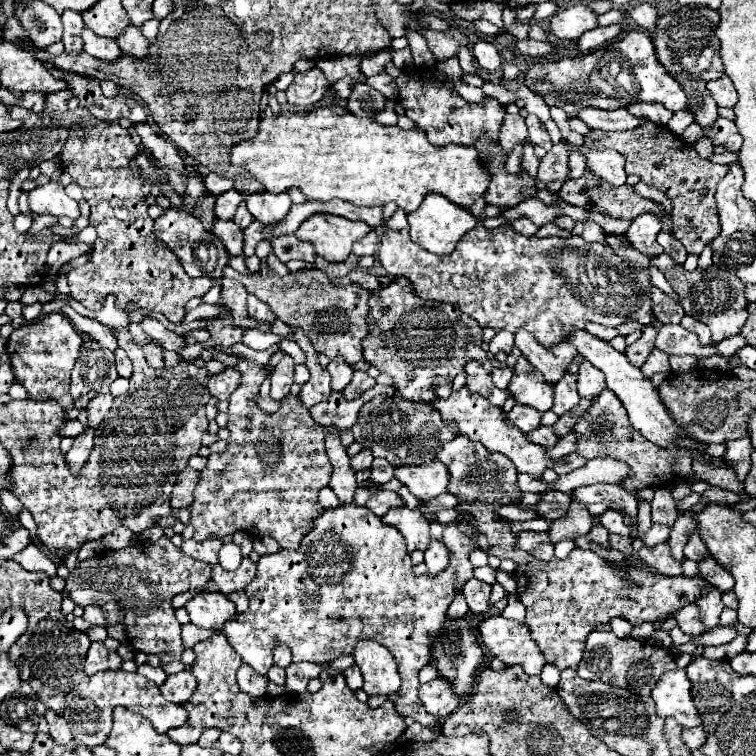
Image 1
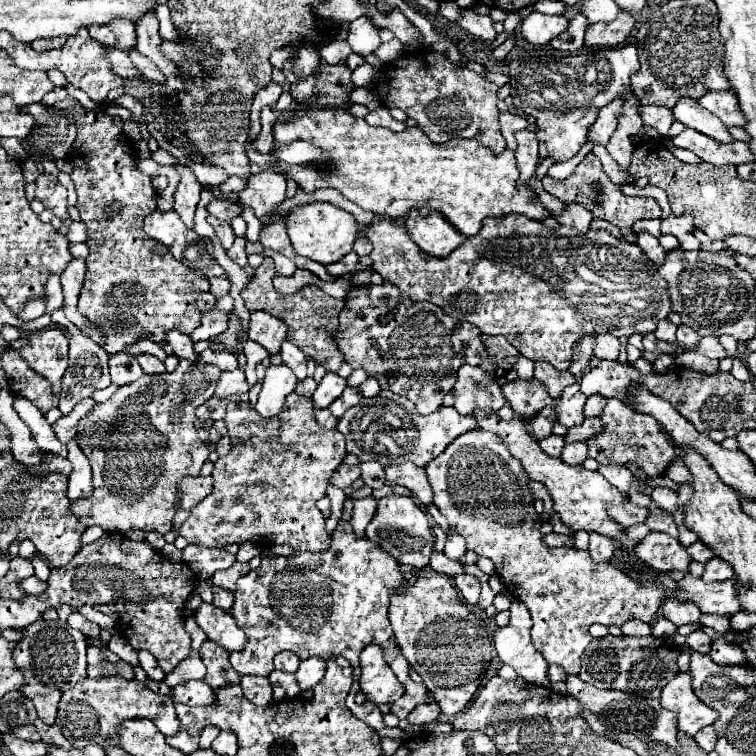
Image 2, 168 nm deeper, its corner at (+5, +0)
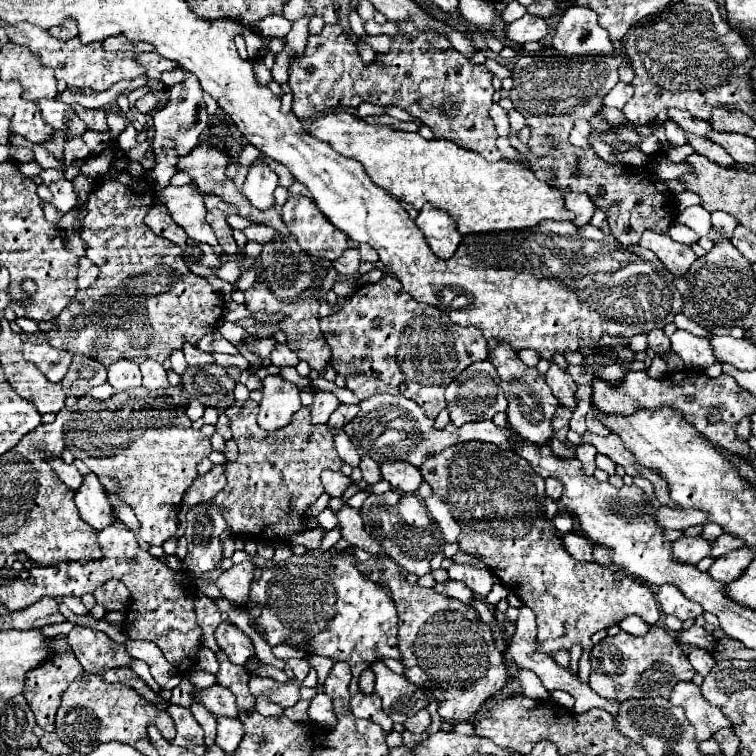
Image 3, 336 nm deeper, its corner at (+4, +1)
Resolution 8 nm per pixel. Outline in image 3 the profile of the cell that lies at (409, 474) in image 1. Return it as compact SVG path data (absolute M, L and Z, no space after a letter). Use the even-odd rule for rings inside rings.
M383 462L379 464L379 470L381 470L381 476L391 484L391 488L399 492L415 494L423 480L419 468L407 462Z

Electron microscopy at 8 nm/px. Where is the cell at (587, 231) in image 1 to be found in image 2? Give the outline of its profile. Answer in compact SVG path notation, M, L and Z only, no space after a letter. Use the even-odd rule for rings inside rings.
M566 205L566 211L558 217L560 225L568 225L578 229L580 235L588 233L588 225L592 221L592 215L588 209L584 209L582 205Z

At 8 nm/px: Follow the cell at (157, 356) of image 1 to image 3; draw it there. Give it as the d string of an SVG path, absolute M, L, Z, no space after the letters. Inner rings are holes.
M147 360L141 364L141 374L143 374L143 386L149 390L157 390L157 388L169 388L167 382L167 372L165 368L155 362L155 360Z

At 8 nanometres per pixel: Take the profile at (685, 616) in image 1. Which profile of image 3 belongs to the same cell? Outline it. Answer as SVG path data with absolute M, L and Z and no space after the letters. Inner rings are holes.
M663 584L657 592L657 600L665 614L673 614L679 620L697 618L699 614L703 614L703 608L699 608L699 604L695 604L693 600L687 600L687 596L683 596L683 592L679 592L679 588L675 588L673 584Z

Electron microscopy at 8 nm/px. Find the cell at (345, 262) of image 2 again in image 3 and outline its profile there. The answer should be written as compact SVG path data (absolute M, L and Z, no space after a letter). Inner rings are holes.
M349 248L349 250L343 252L343 256L339 260L333 262L333 266L337 268L337 272L341 276L355 276L357 274L357 268L359 268L359 262L361 262L359 260L359 250Z

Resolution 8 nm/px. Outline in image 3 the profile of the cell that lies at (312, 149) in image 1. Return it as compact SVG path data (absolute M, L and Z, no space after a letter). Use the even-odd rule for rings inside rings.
M335 112L317 118L309 134L325 140L333 146L333 150L341 152L343 156L351 156L359 160L365 172L371 176L373 184L387 190L393 198L411 204L415 210L421 210L425 202L449 212L459 226L459 232L465 234L481 234L481 232L503 232L503 230L527 230L543 220L573 220L571 212L563 204L563 192L537 180L535 174L523 168L519 162L487 162L477 152L465 150L451 140L425 140L413 132L401 132L391 126L381 124L367 124L365 120L351 116L347 112Z

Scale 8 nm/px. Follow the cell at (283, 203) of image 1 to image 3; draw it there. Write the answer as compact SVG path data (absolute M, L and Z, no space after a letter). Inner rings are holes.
M257 158L247 174L241 192L257 210L267 210L273 206L273 190L277 188L277 174L267 168L263 158Z

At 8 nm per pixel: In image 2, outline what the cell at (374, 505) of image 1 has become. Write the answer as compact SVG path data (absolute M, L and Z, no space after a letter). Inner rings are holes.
M364 497L364 499L354 501L352 527L354 527L354 533L356 533L358 537L364 535L364 529L366 529L366 525L372 521L376 507L378 507L378 499L376 499L376 497Z

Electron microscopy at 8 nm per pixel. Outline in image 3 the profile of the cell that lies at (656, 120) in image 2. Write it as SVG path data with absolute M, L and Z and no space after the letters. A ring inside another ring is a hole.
M677 108L669 110L669 118L673 118L685 132L691 132L691 134L697 134L697 136L707 136L707 132L711 130L709 122L703 122L703 120L691 116L689 112L683 112L683 110L677 110Z

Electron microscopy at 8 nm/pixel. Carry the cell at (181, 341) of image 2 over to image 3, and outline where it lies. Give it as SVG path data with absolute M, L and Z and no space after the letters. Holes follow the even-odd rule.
M185 344L183 354L187 356L187 364L189 366L207 366L207 364L213 364L215 362L211 354L205 354L205 352L201 352L199 348L195 348L191 344Z

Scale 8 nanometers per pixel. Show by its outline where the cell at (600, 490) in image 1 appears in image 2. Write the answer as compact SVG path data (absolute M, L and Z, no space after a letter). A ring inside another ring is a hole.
M626 501L622 505L610 505L610 517L614 517L614 521L618 521L618 525L622 525L622 527L630 527L634 523L646 521L648 507L638 507L630 501Z

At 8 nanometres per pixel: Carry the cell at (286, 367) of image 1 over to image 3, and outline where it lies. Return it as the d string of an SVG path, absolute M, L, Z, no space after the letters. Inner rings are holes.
M267 376L263 380L263 400L259 404L257 424L263 430L285 428L293 414L301 408L299 388L281 376Z

